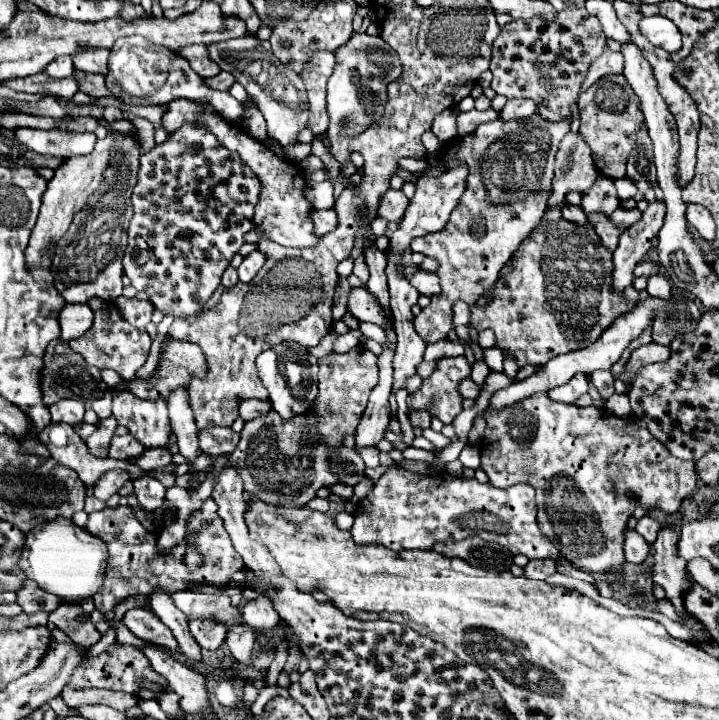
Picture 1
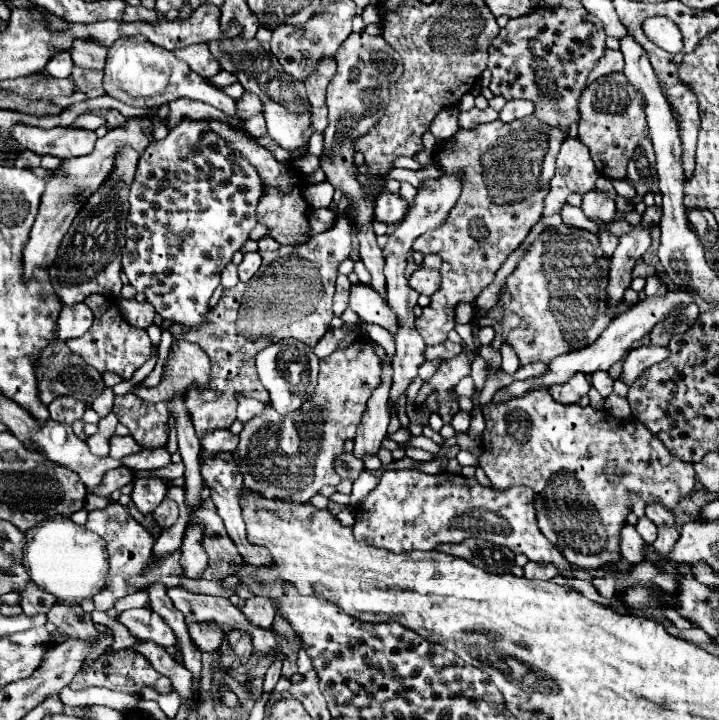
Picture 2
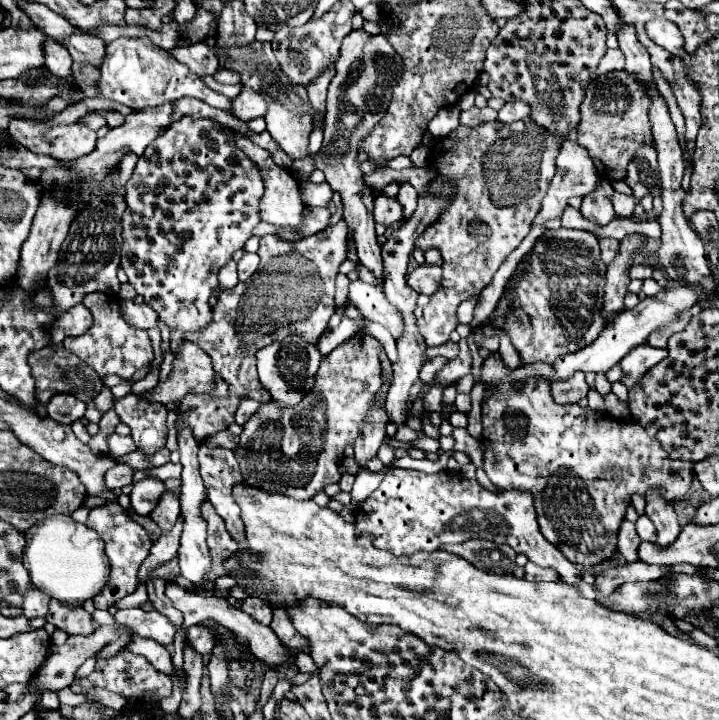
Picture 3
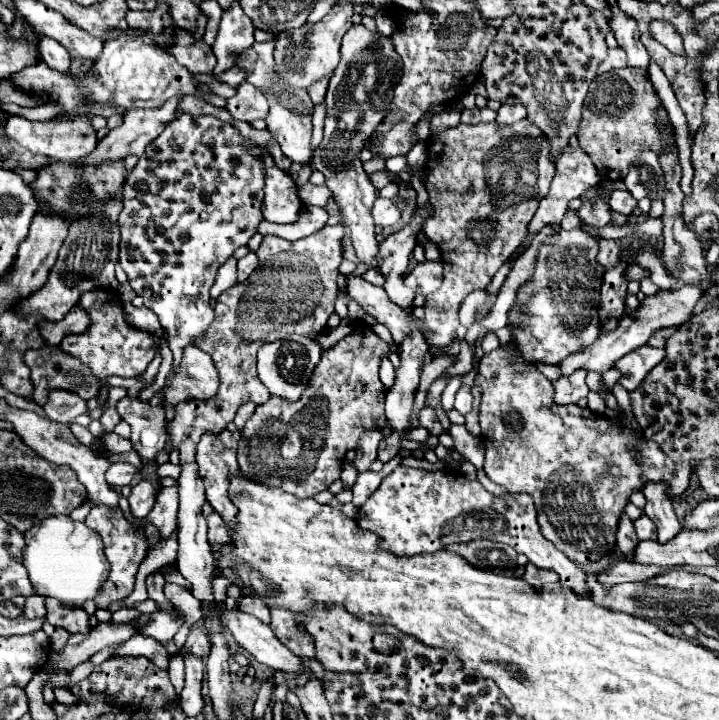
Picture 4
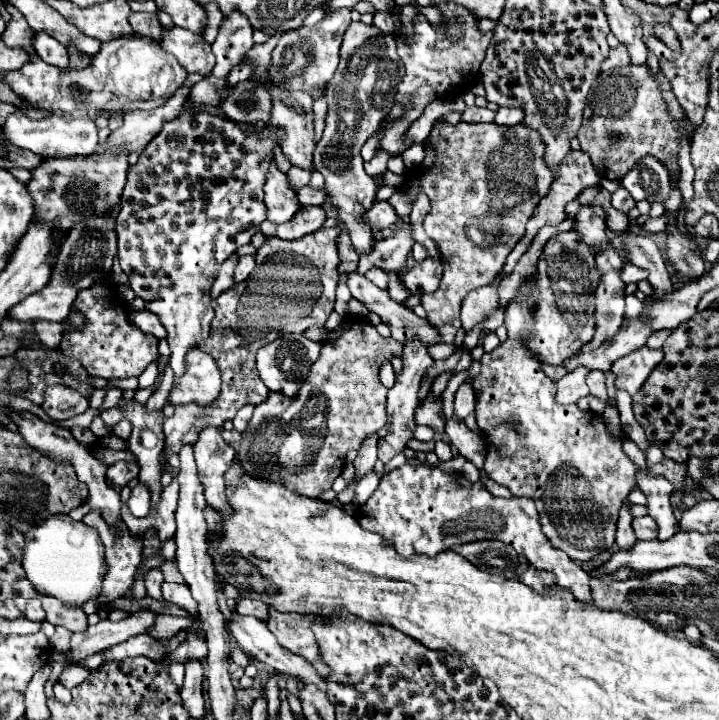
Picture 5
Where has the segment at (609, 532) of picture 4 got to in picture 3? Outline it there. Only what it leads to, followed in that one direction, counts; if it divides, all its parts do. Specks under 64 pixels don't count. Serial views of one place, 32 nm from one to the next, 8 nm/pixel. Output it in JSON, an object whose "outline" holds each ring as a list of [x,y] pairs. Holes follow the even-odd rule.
{"outline":[[[492,352],[488,358],[484,358],[484,364],[482,364],[482,372],[480,372],[480,380],[484,382],[488,390],[488,394],[484,396],[482,400],[482,444],[484,444],[484,472],[488,474],[488,478],[502,490],[524,490],[524,492],[530,492],[534,496],[534,502],[538,506],[538,514],[540,514],[540,532],[544,534],[544,538],[548,538],[548,542],[556,544],[562,554],[576,562],[576,564],[582,564],[582,566],[588,566],[588,564],[598,564],[606,558],[610,558],[616,550],[616,534],[618,534],[618,528],[620,528],[620,522],[624,518],[624,512],[626,512],[626,506],[630,502],[630,496],[632,494],[646,494],[646,490],[650,488],[658,488],[660,494],[664,494],[664,498],[668,498],[668,502],[674,502],[678,498],[682,498],[688,490],[690,490],[690,484],[692,484],[692,462],[682,462],[682,460],[672,460],[668,458],[668,454],[662,450],[660,442],[656,442],[654,438],[648,438],[646,430],[636,424],[636,422],[630,422],[630,420],[614,420],[610,414],[602,414],[602,412],[594,412],[590,408],[580,408],[578,404],[568,404],[568,406],[560,406],[554,402],[552,398],[552,388],[550,388],[550,382],[544,378],[544,376],[528,376],[524,380],[520,380],[520,388],[514,384],[514,380],[510,380],[512,376],[512,370],[504,364],[502,360],[502,354],[500,352]]]}

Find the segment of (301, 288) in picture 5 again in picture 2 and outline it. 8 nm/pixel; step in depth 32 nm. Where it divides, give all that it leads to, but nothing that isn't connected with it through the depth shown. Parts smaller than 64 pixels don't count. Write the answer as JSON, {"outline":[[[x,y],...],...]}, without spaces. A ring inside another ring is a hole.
{"outline":[[[344,198],[338,210],[342,214],[340,220],[306,244],[286,246],[272,236],[260,238],[258,254],[262,256],[262,266],[254,278],[224,290],[208,322],[200,326],[200,330],[186,330],[180,336],[182,340],[196,342],[212,362],[212,386],[208,386],[208,390],[190,390],[184,402],[198,438],[218,428],[230,428],[236,420],[238,394],[256,398],[264,404],[270,402],[268,390],[260,384],[254,366],[254,356],[266,346],[266,338],[270,344],[282,338],[296,338],[308,346],[316,346],[328,330],[338,266],[352,250],[352,226],[348,226],[348,218],[344,218]]]}

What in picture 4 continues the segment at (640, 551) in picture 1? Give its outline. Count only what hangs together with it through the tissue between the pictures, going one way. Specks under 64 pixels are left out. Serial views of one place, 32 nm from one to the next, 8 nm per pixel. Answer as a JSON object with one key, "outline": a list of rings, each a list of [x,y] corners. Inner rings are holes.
{"outline":[[[624,512],[620,516],[620,522],[618,522],[618,530],[616,530],[616,546],[622,554],[632,554],[632,550],[636,548],[636,532],[634,532],[634,526],[632,526],[632,520],[628,518],[628,514]]]}

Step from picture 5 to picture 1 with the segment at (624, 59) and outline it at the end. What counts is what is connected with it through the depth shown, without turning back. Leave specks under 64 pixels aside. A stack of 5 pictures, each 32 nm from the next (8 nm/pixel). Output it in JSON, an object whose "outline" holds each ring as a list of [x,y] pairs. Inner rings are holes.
{"outline":[[[606,48],[604,54],[602,54],[596,62],[592,62],[590,72],[588,72],[586,80],[584,80],[582,90],[586,90],[592,82],[596,82],[596,80],[602,78],[602,76],[622,74],[622,68],[624,68],[624,58],[622,58],[622,54],[620,54],[620,52],[614,52],[614,50],[610,50],[610,48]]]}

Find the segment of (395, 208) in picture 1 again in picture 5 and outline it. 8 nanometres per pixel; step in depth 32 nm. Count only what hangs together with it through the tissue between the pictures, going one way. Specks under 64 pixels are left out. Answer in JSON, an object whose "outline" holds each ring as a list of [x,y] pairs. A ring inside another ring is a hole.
{"outline":[[[376,202],[370,210],[364,212],[364,222],[372,230],[384,230],[384,228],[390,228],[392,224],[396,224],[398,216],[388,202]]]}

